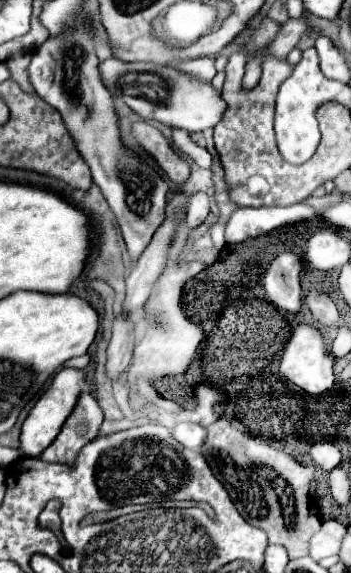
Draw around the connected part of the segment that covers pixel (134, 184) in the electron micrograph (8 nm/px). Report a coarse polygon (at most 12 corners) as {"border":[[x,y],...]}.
{"border":[[85,25],[27,73],[61,113],[137,261],[169,185],[123,145]]}

